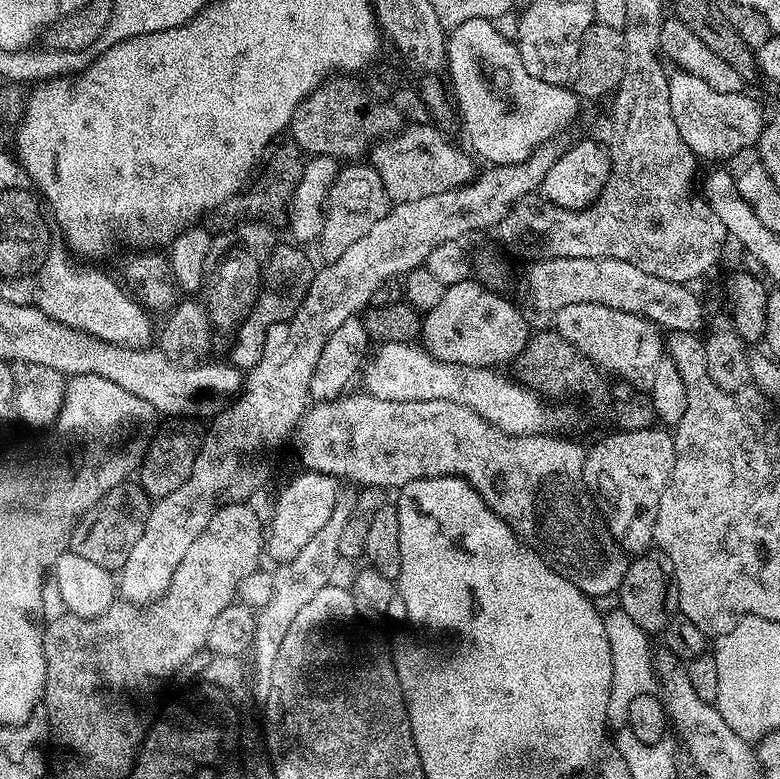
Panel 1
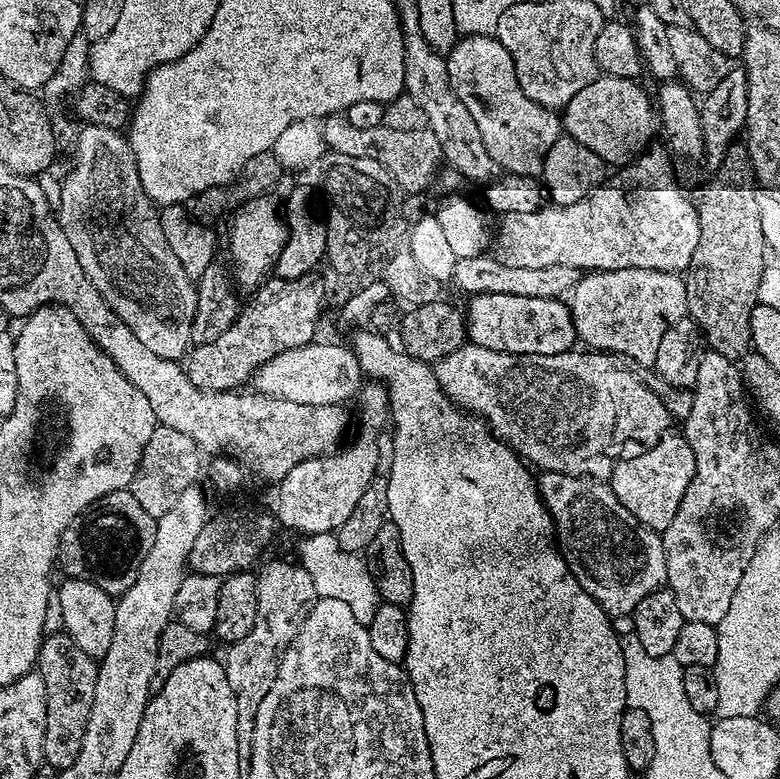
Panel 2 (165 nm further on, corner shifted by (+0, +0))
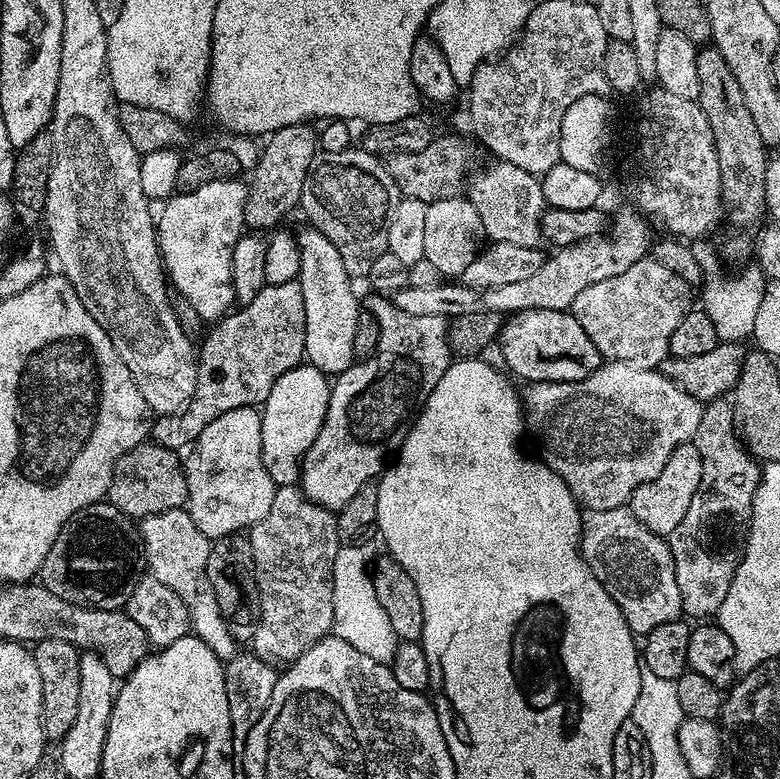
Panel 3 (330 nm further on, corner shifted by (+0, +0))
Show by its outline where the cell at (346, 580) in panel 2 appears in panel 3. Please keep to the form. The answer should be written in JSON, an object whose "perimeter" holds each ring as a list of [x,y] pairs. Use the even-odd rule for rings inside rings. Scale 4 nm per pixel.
{"perimeter":[[[364,542],[345,543],[336,555],[336,561],[334,562],[334,622],[332,623],[332,632],[338,638],[350,642],[350,646],[354,646],[354,650],[358,650],[361,654],[367,654],[369,658],[374,658],[374,662],[388,664],[396,659],[398,641],[394,634],[394,626],[390,626],[390,618],[386,615],[386,610],[382,610],[382,602],[378,602],[378,594],[374,590],[372,570],[378,552],[375,552],[370,545],[360,543]]]}

